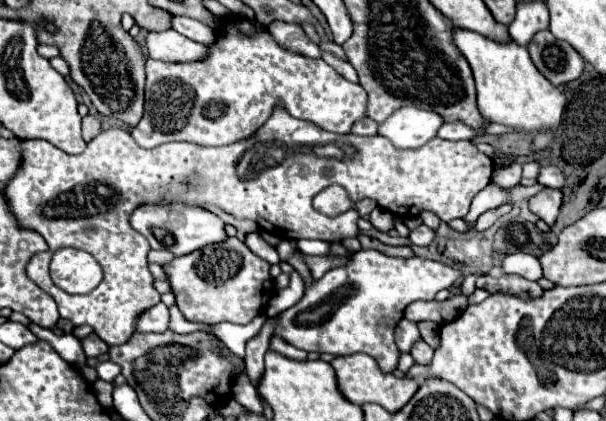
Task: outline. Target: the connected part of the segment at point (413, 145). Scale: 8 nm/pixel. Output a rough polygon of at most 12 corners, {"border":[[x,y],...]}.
{"border":[[406,106],[378,132],[396,150],[416,150],[442,124],[440,114]]}

